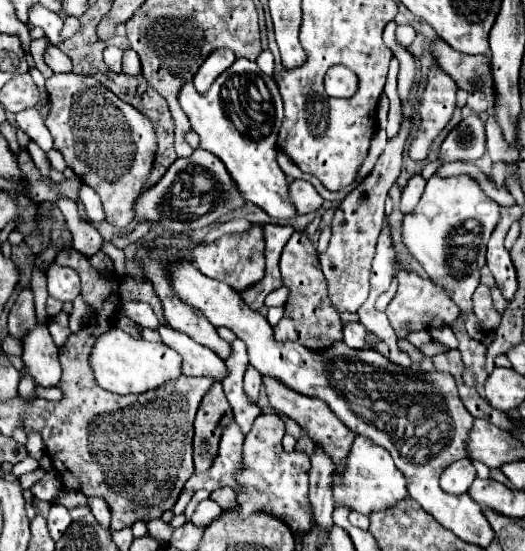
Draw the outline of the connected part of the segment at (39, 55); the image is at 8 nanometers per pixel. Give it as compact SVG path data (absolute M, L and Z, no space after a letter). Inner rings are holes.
M43 37L43 39L37 39L37 41L31 41L31 45L29 45L29 51L31 51L31 55L33 55L33 59L35 59L35 67L43 73L43 77L45 79L49 79L53 73L51 73L51 69L47 69L47 65L43 65L43 49L45 49L45 45L47 45L49 41Z

